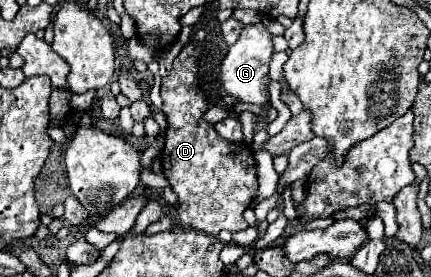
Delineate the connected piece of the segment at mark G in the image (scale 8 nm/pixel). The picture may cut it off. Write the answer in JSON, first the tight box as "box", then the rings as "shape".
{"box":[221,24,275,104],"shape":[[[251,24],[245,26],[239,40],[229,48],[223,64],[221,64],[221,82],[223,82],[223,90],[243,102],[251,102],[251,104],[269,104],[269,90],[267,84],[271,82],[269,78],[269,60],[271,54],[275,52],[273,42],[271,42],[271,34],[267,32],[267,28],[263,24]]]}

